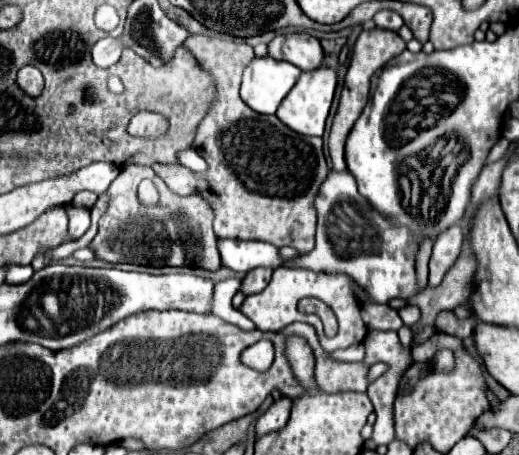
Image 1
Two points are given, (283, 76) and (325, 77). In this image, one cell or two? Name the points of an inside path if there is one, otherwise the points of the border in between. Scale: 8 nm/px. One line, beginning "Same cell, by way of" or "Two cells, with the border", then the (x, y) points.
Two cells, with the border (276, 115), (280, 104), (287, 99), (287, 95), (291, 93), (292, 88), (295, 88), (303, 72)

